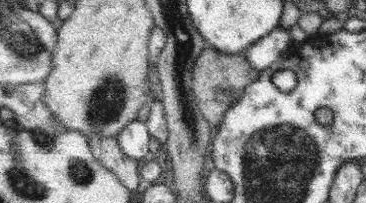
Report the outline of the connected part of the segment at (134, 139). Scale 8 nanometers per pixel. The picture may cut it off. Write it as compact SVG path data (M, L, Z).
M136 119L119 132L117 139L122 152L128 158L143 163L149 158L150 140L152 140L150 135L147 124Z

